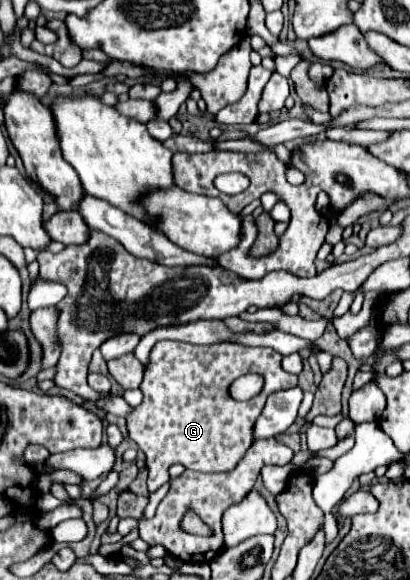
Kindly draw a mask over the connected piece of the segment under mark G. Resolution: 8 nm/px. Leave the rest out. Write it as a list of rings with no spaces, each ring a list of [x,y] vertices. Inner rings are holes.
[[[159,341],[159,345],[151,351],[151,363],[145,369],[145,377],[141,383],[143,403],[135,407],[135,411],[127,417],[129,437],[141,447],[147,457],[147,491],[149,495],[155,493],[161,485],[169,481],[169,467],[173,463],[183,463],[187,469],[203,471],[203,473],[217,473],[217,471],[231,471],[245,451],[253,443],[253,423],[259,417],[265,399],[273,391],[291,389],[297,385],[299,377],[287,373],[281,367],[283,355],[271,347],[249,347],[241,343],[221,341],[215,345],[191,345],[183,341]],[[245,373],[261,373],[265,377],[263,391],[249,401],[235,401],[229,395],[229,385],[233,379]]]

